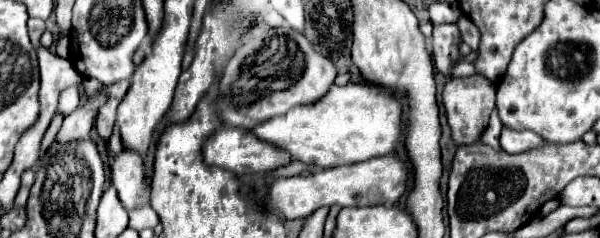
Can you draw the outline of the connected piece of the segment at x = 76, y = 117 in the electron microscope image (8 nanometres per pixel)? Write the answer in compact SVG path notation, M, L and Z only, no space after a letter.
M104 96L88 98L86 106L76 108L70 116L64 118L64 124L56 136L56 142L70 142L70 140L86 140L90 128L94 126L94 118L98 114L98 108L102 106Z

